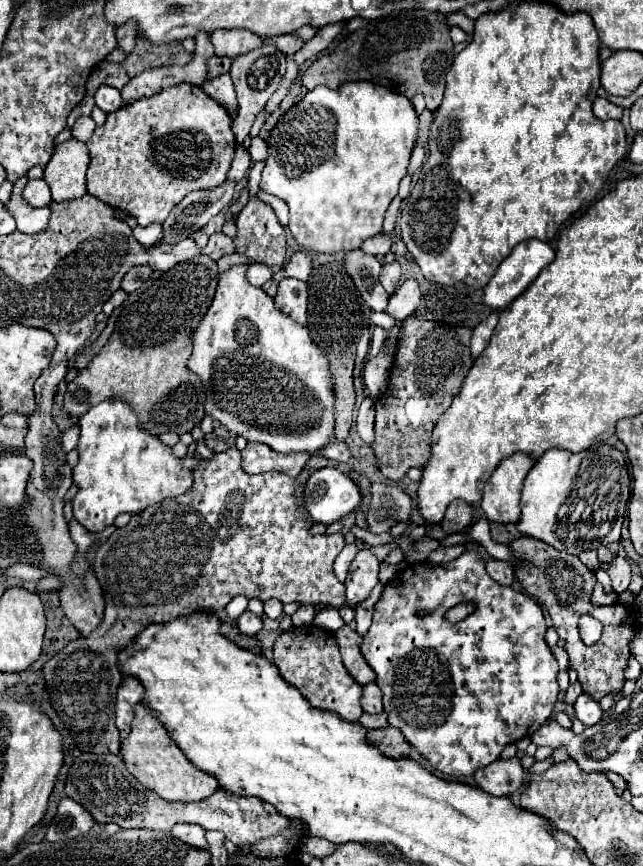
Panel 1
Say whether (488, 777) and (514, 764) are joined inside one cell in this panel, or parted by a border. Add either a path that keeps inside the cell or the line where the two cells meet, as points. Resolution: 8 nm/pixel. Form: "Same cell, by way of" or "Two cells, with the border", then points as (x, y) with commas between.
Same cell, by way of (492, 777), (500, 771)

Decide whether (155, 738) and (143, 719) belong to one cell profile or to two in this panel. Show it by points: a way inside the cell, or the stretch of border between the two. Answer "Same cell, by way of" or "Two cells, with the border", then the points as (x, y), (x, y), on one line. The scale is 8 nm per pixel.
Same cell, by way of (152, 738)

